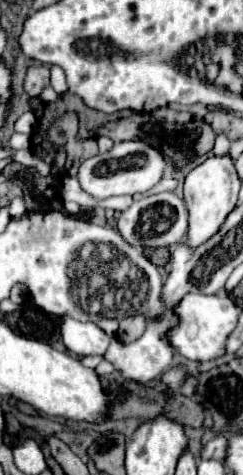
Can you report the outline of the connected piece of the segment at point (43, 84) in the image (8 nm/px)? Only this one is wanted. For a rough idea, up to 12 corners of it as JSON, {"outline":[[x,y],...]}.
{"outline":[[47,66],[29,68],[25,90],[39,96],[49,84]]}

